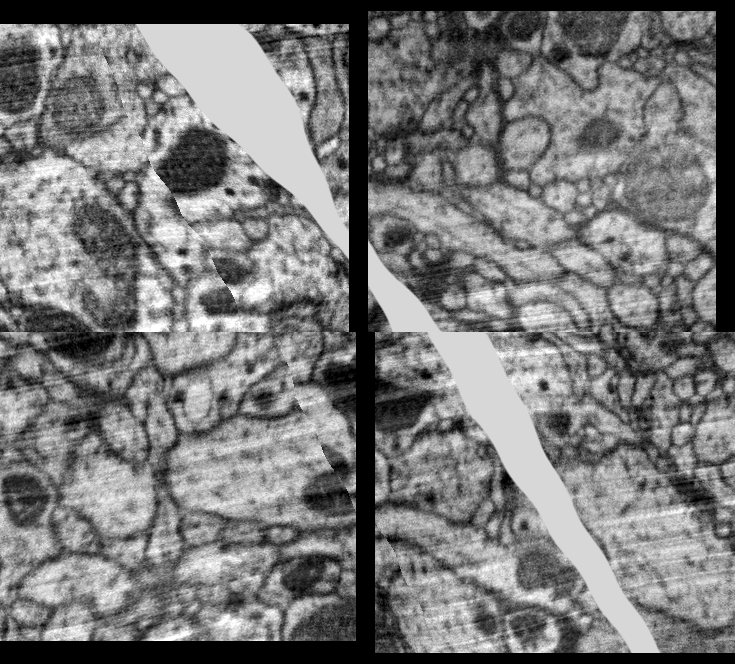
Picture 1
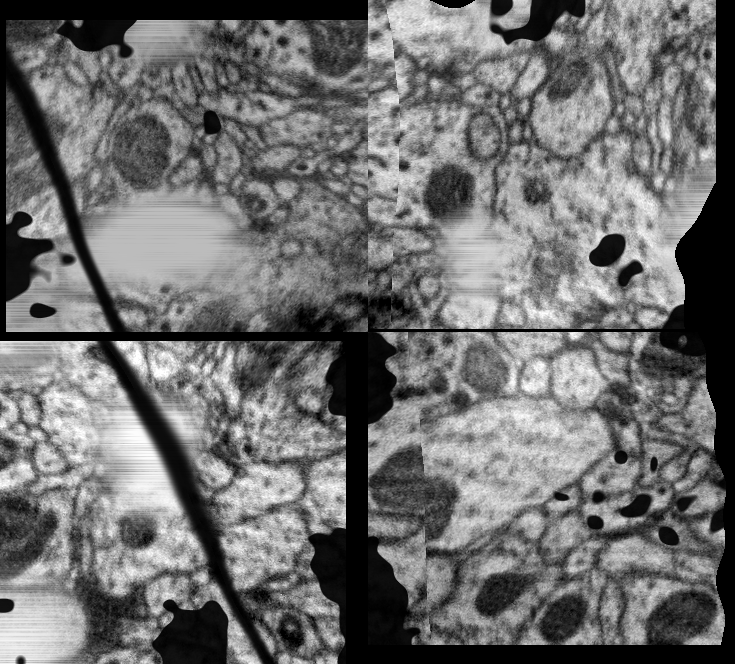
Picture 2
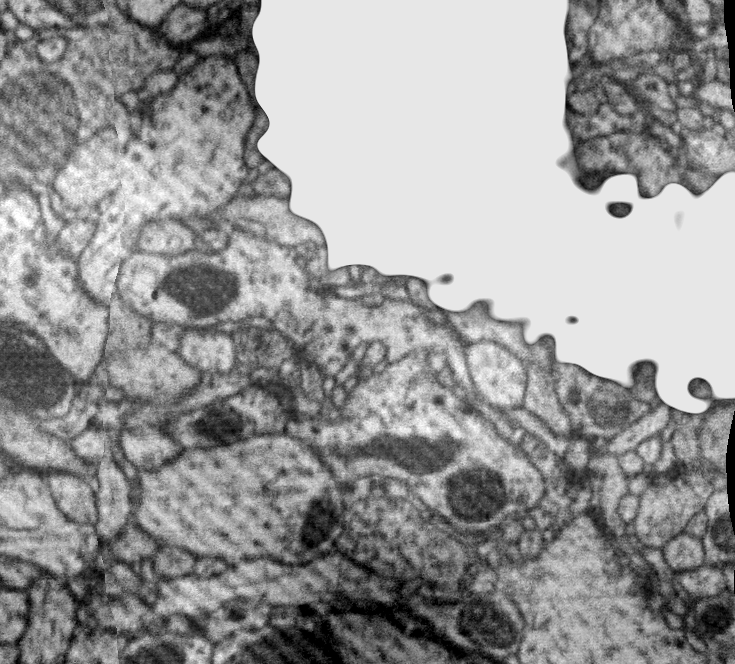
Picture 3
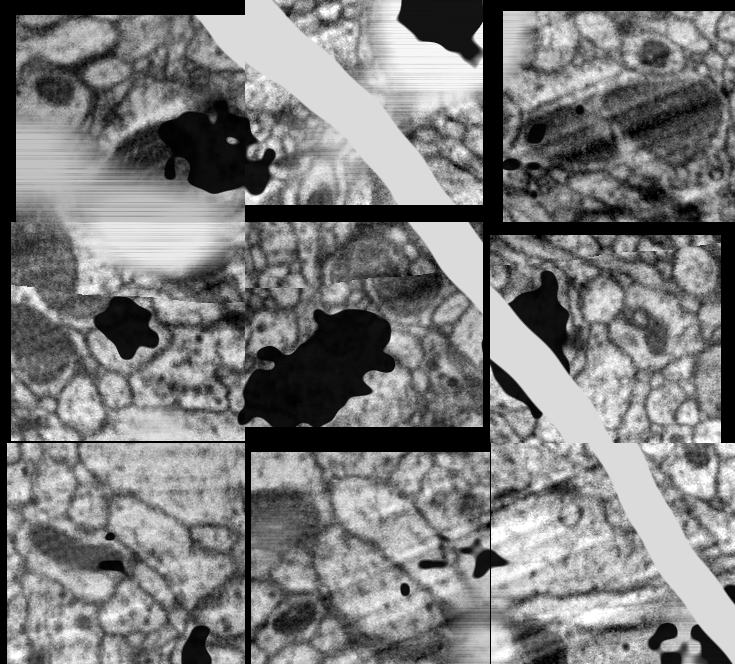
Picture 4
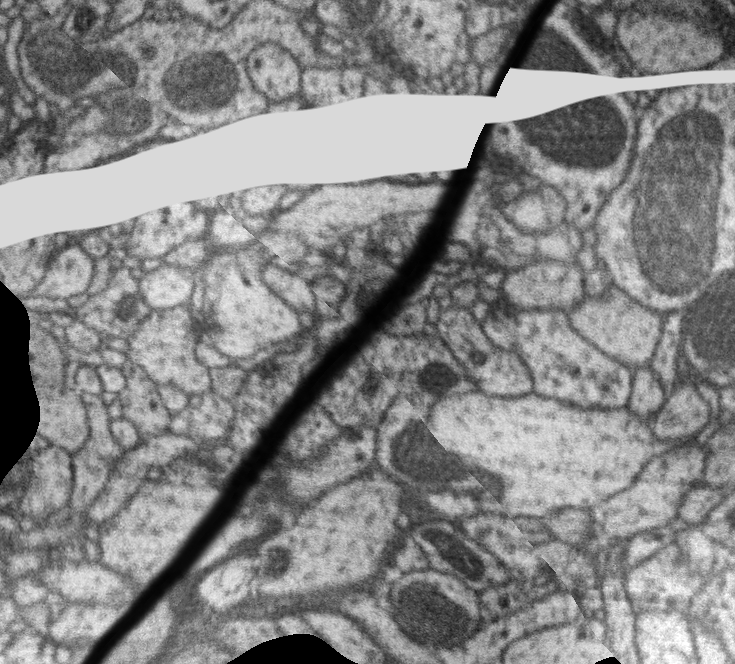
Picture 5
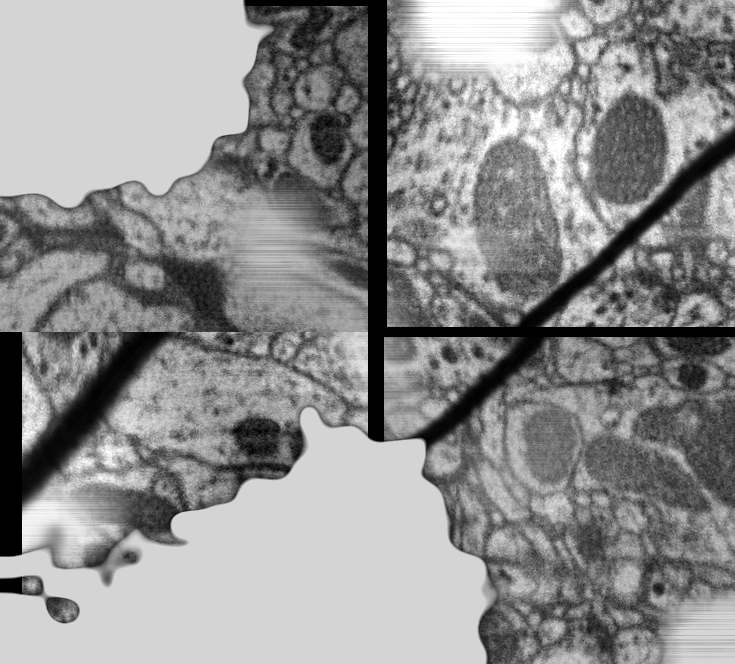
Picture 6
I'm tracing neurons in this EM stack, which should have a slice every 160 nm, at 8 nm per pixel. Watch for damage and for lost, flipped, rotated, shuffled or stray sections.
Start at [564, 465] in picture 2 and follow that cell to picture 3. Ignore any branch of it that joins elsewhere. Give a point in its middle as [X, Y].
[271, 496]

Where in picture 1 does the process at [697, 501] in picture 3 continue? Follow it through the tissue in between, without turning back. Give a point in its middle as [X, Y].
[732, 421]

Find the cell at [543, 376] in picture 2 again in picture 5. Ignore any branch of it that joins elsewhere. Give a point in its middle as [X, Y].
[647, 396]

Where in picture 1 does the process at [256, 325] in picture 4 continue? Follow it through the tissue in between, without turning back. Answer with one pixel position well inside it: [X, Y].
[295, 358]

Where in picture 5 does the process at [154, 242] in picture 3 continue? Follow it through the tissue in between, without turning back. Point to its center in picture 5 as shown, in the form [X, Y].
[541, 209]

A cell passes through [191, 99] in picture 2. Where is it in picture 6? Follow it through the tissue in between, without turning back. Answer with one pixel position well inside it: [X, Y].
[492, 409]

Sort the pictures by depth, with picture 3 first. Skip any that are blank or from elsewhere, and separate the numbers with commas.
3, 1, 5, 4, 6, 2

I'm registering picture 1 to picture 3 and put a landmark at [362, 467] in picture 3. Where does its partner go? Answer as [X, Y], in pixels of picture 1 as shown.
[420, 414]

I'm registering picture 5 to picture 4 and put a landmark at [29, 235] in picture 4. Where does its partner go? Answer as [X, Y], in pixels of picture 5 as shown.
[678, 183]

